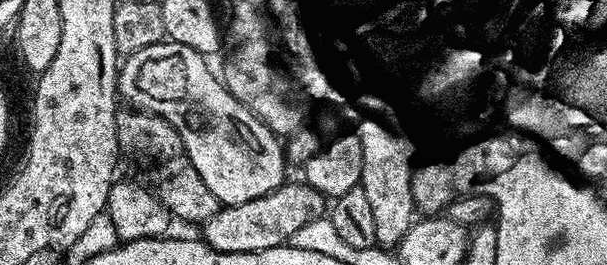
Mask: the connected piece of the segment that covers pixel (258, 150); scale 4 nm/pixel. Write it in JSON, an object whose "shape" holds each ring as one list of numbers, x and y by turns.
{"shape":[[159,44,156,46,149,46,148,48,142,48,140,52,135,54,125,55,121,59,118,67,118,95,123,103,127,102,128,105,134,106,135,111,145,112,148,114,154,114,158,118,164,119,169,126,171,131,182,141,184,151,184,157,192,167,194,171,200,176,200,180,204,180,204,184,208,184,208,192,212,192,212,196,216,196,216,200,223,207,232,207,236,205,242,205,246,201,252,201,254,198,264,197,266,194,272,193,275,189,281,186,286,177,286,168,288,169,288,162,284,157,283,147,280,145,279,139,275,135,271,134,269,130,265,128,258,128,258,131,254,131,252,127,246,122,241,122,242,117,247,117,248,111,245,106,239,104,229,92,226,91,226,87,222,85,221,81,216,77,212,71,206,67,207,59,203,55,195,54,193,50,183,50,173,44]]}

